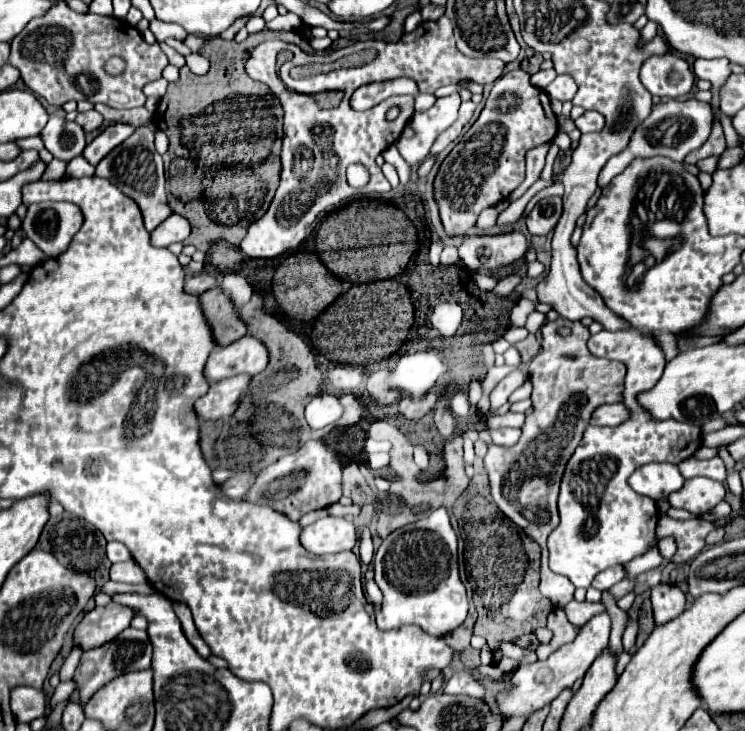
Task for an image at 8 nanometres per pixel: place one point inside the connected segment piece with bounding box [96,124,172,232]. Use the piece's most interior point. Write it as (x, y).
(135, 166)

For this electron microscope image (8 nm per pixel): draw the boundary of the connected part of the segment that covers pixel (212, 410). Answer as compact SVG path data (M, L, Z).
M238 374L234 378L226 378L222 382L210 384L208 394L196 400L196 412L202 420L220 420L228 418L236 412L240 398L246 394L250 384L250 376Z

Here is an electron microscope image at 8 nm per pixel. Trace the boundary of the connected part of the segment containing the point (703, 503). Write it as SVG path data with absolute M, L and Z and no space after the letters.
M696 476L692 480L686 480L682 490L670 494L670 506L684 508L692 514L704 514L712 510L718 502L722 502L724 494L724 484L710 480L706 476Z

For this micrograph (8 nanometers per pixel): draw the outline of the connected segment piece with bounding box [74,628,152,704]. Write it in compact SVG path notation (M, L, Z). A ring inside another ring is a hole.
M136 628L124 630L120 636L116 636L110 642L106 642L104 646L98 646L94 650L86 650L82 654L80 664L76 668L76 674L74 674L74 680L78 684L78 692L80 692L82 704L86 704L88 698L98 688L102 688L104 684L108 684L116 676L122 676L122 674L134 672L134 670L146 670L146 668L150 668L150 662L152 662L152 644L150 644L148 632L136 630Z

